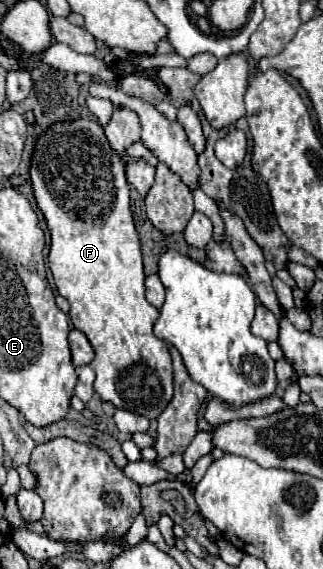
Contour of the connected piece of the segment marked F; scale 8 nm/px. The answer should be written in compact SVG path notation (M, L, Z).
M79 118L57 122L45 132L45 136L39 138L31 162L31 180L37 206L51 230L49 268L53 272L55 286L71 304L71 322L87 336L95 350L95 360L91 362L91 368L97 374L95 392L101 400L111 402L115 408L153 420L173 398L173 368L167 344L153 334L153 324L159 318L159 310L145 300L143 260L129 210L131 198L123 168L125 162L115 158L115 152L103 134L103 126L95 120Z

